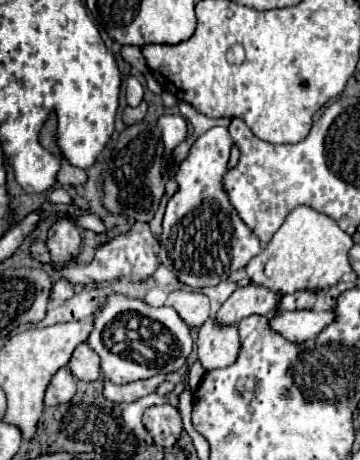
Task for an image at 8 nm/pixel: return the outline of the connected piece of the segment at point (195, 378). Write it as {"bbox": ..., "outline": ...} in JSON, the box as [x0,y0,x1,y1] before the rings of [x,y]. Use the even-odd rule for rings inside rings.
{"bbox":[189,361,205,393],"outline":[[[195,361],[195,363],[193,363],[193,367],[189,369],[189,389],[191,389],[191,393],[199,387],[199,383],[201,383],[201,379],[203,379],[203,375],[205,375],[205,369],[201,367],[201,363],[199,363],[199,361]]]}

